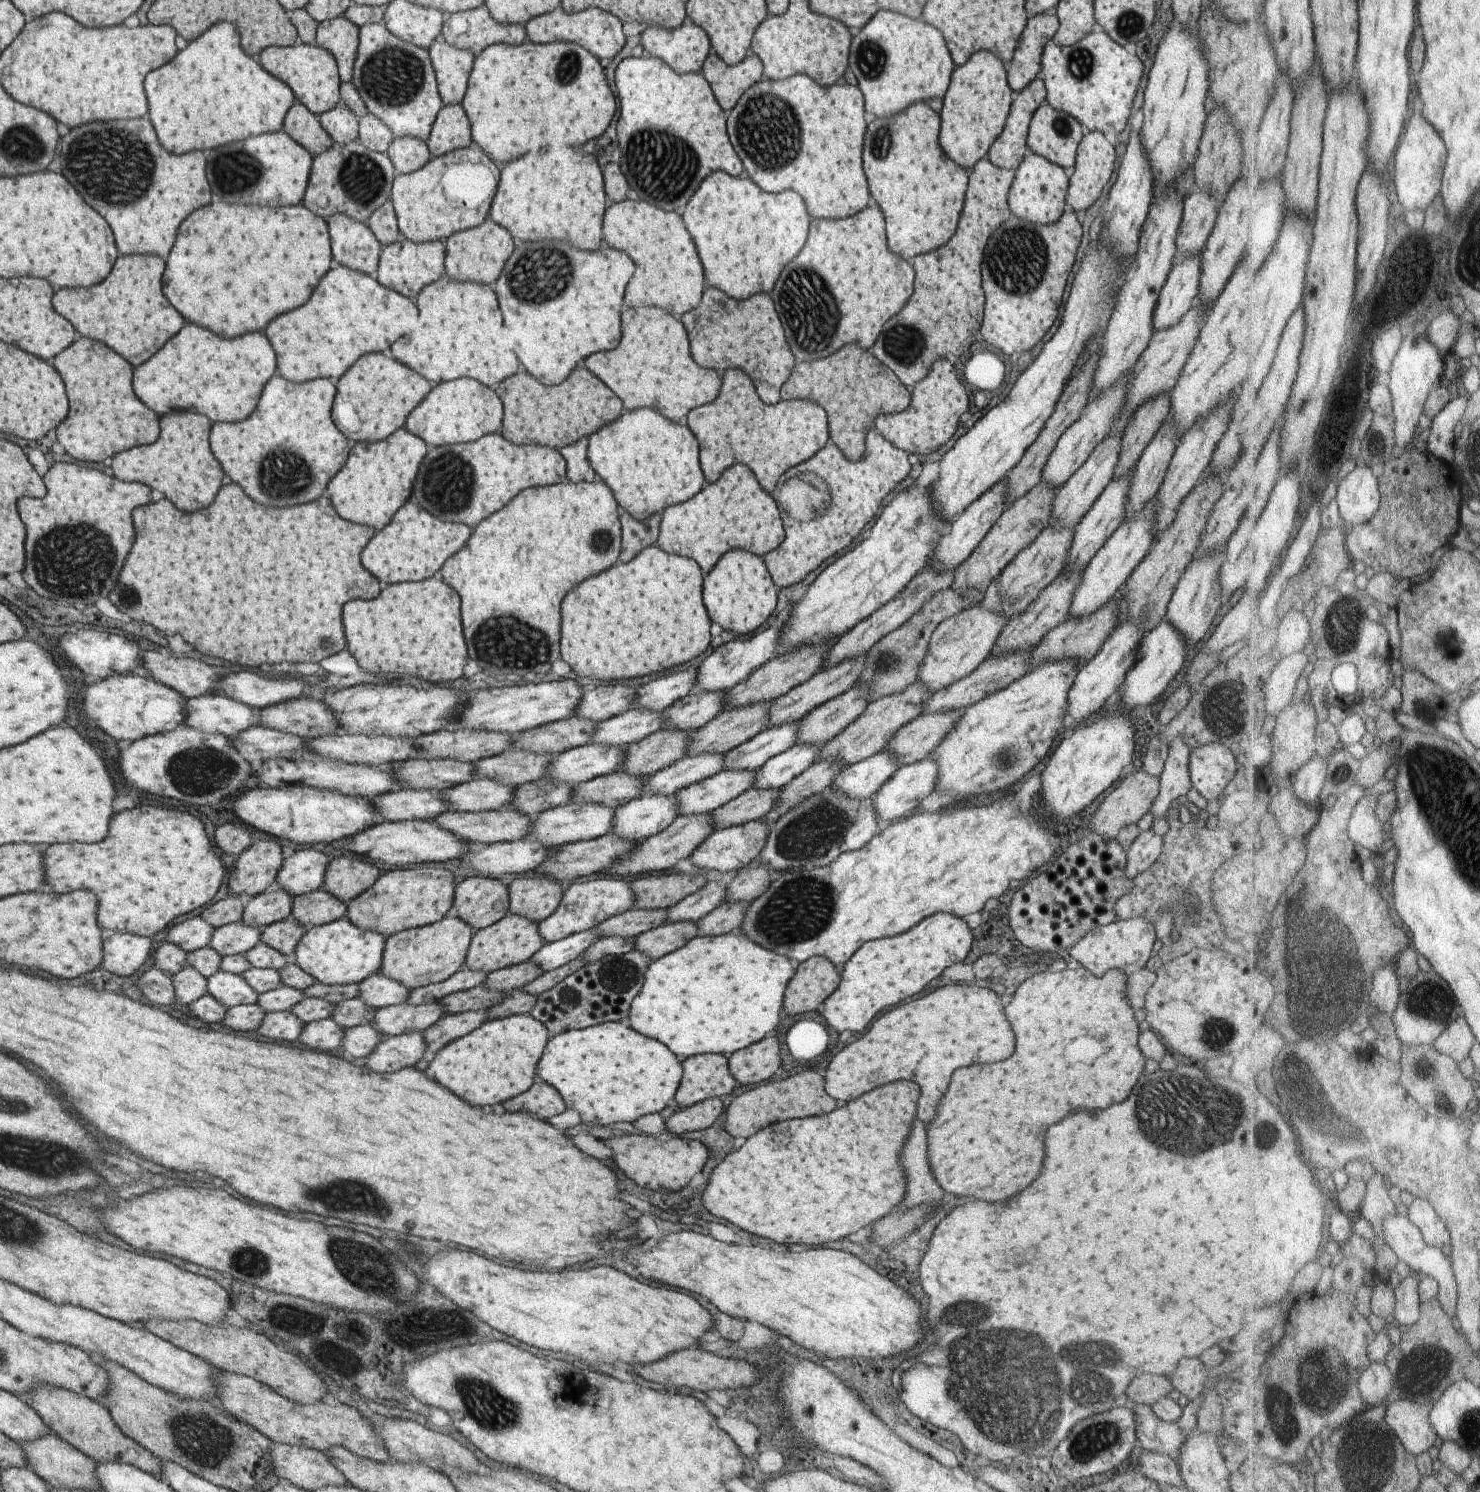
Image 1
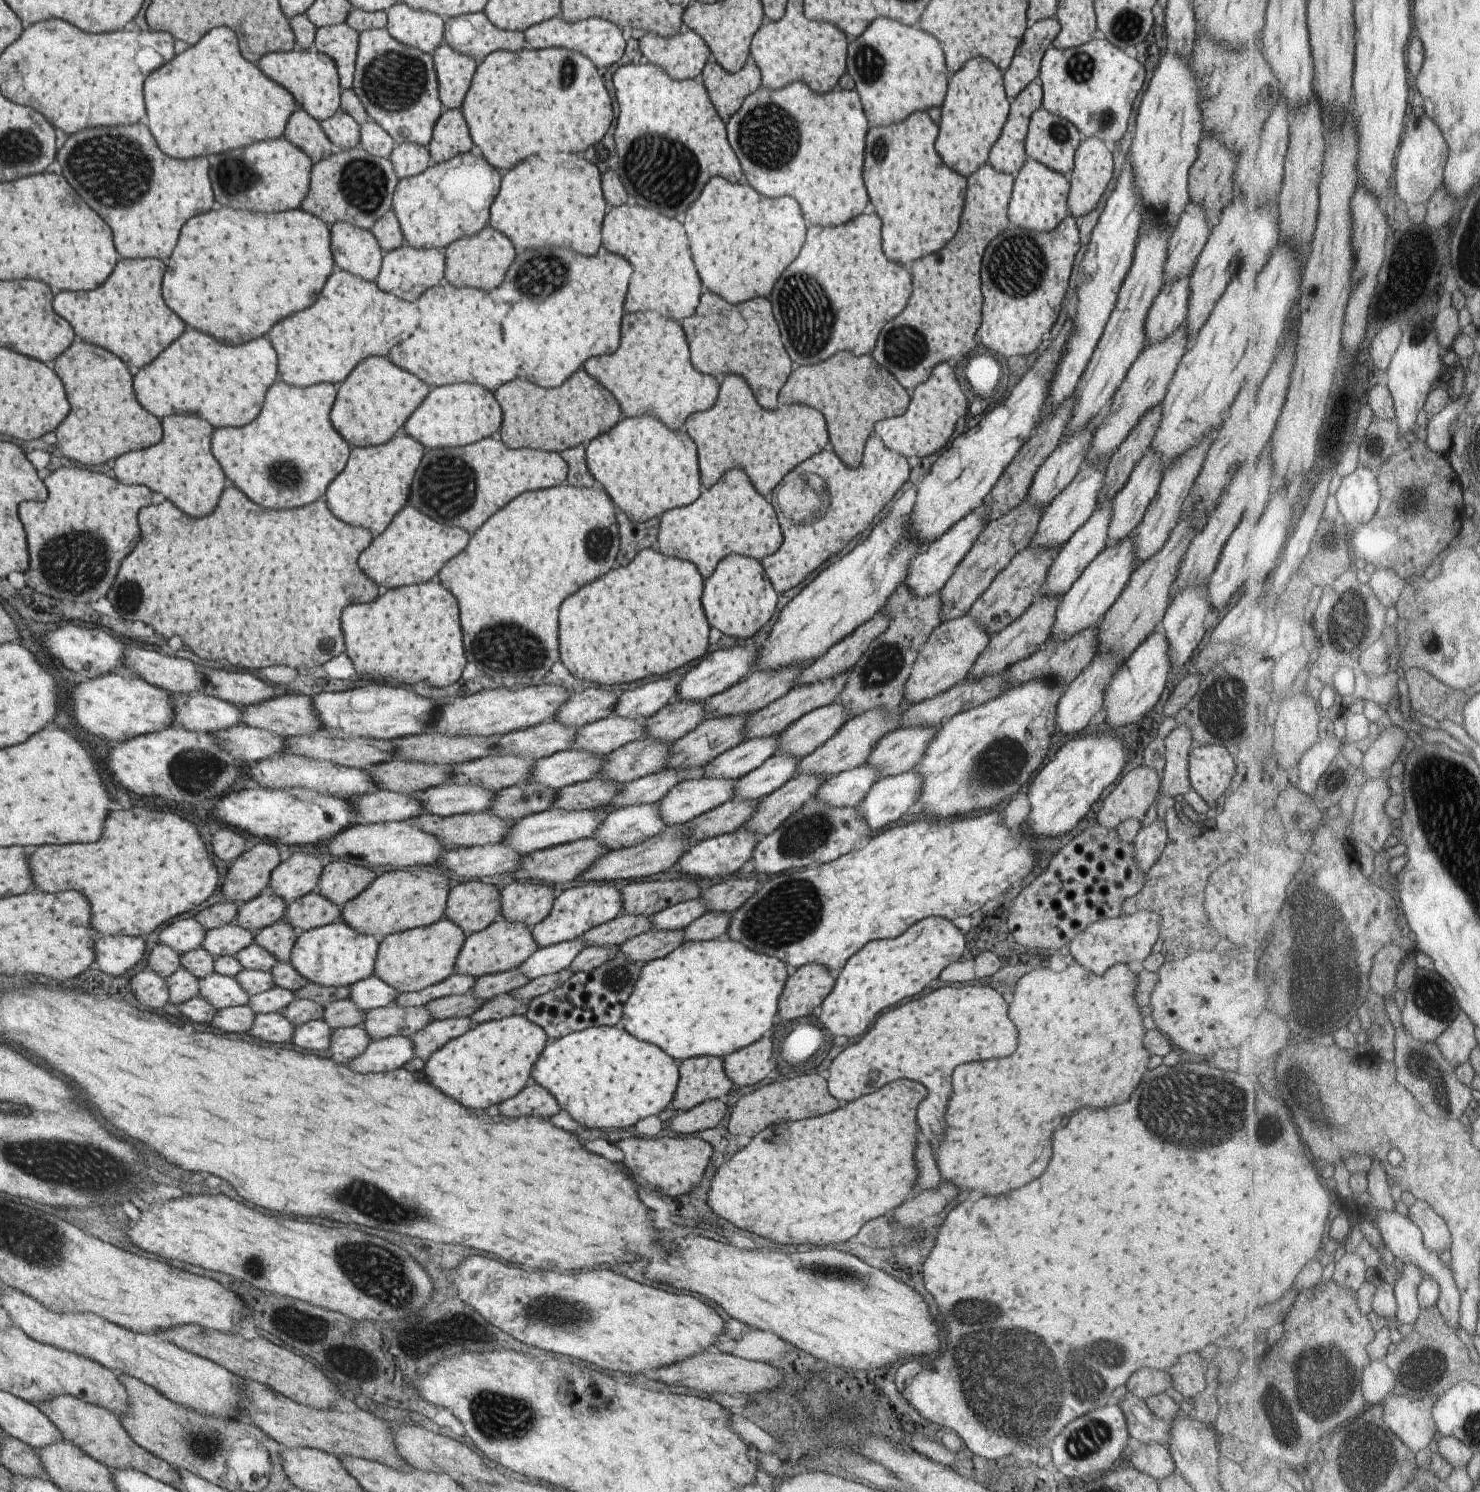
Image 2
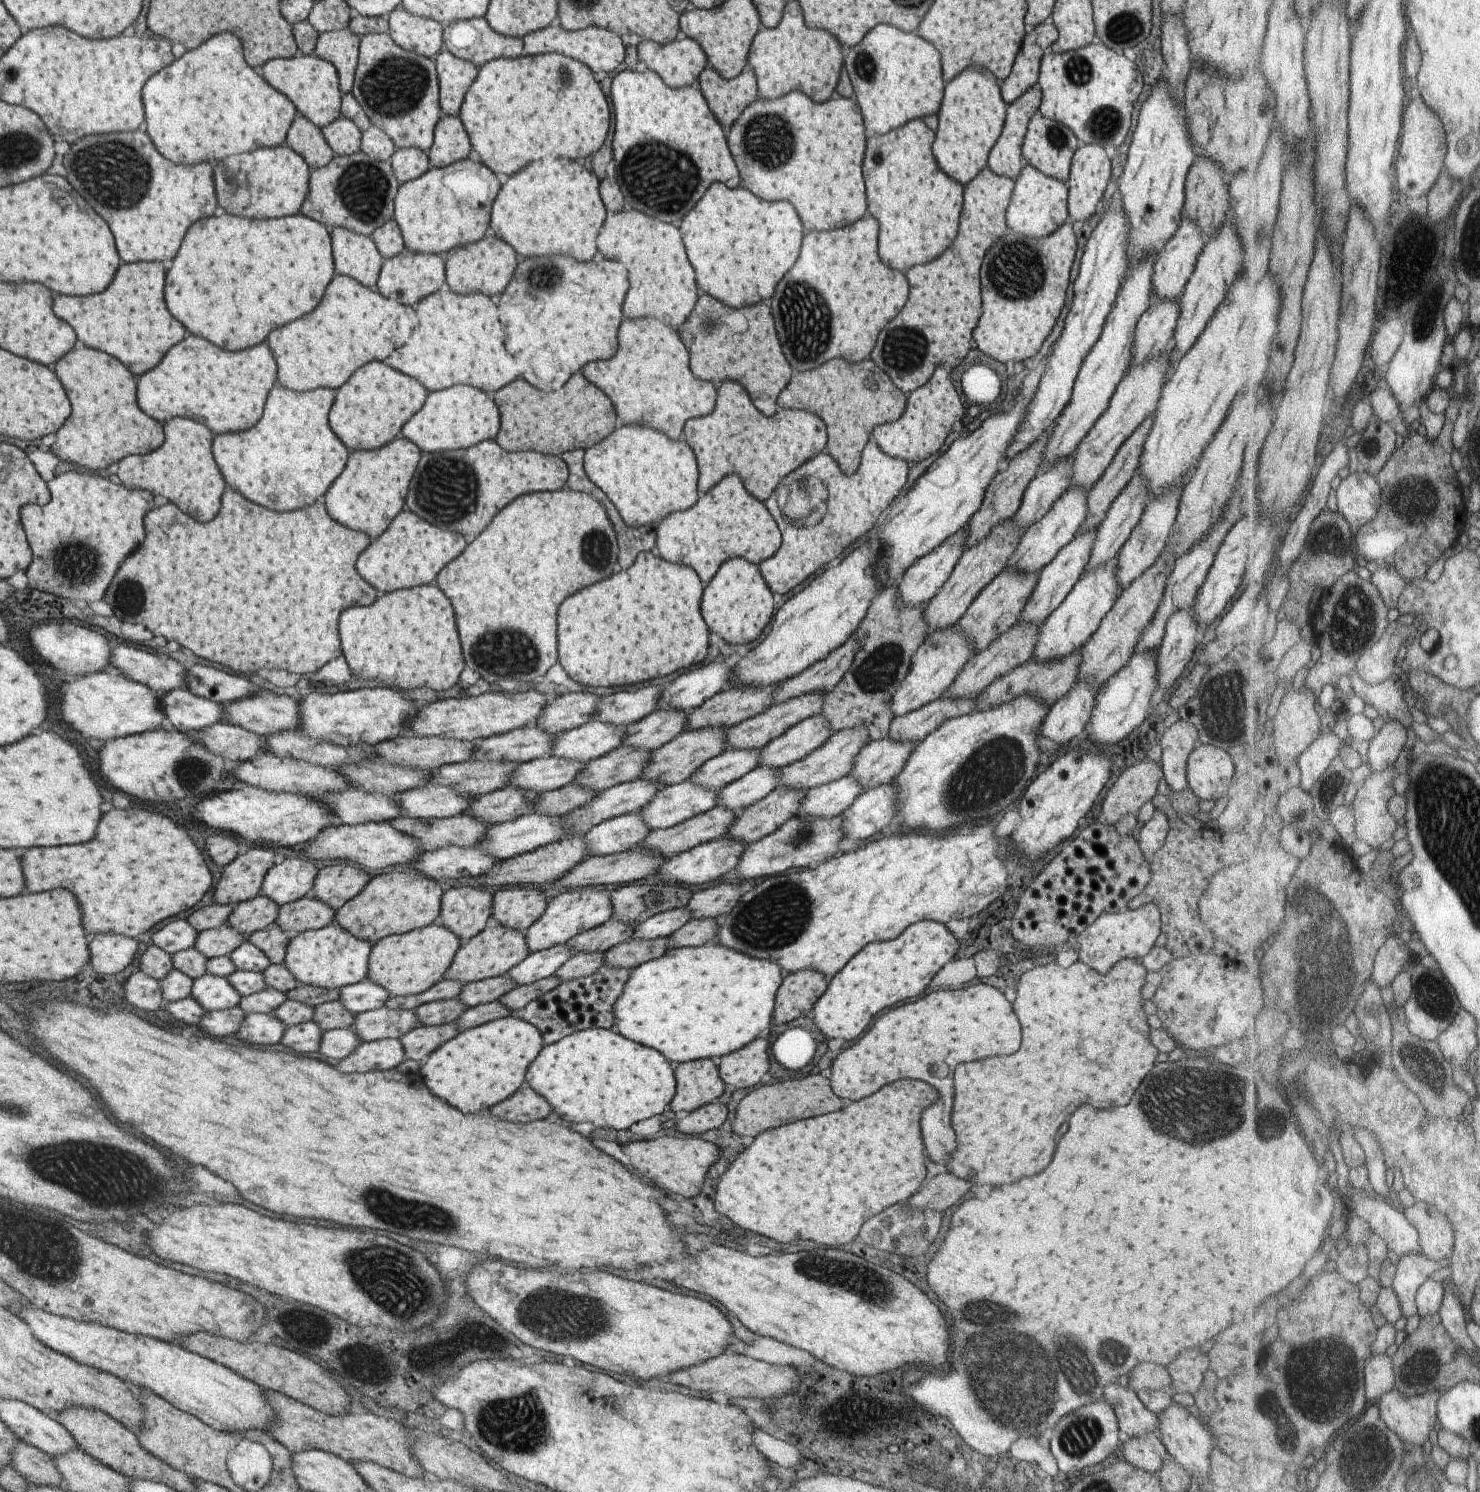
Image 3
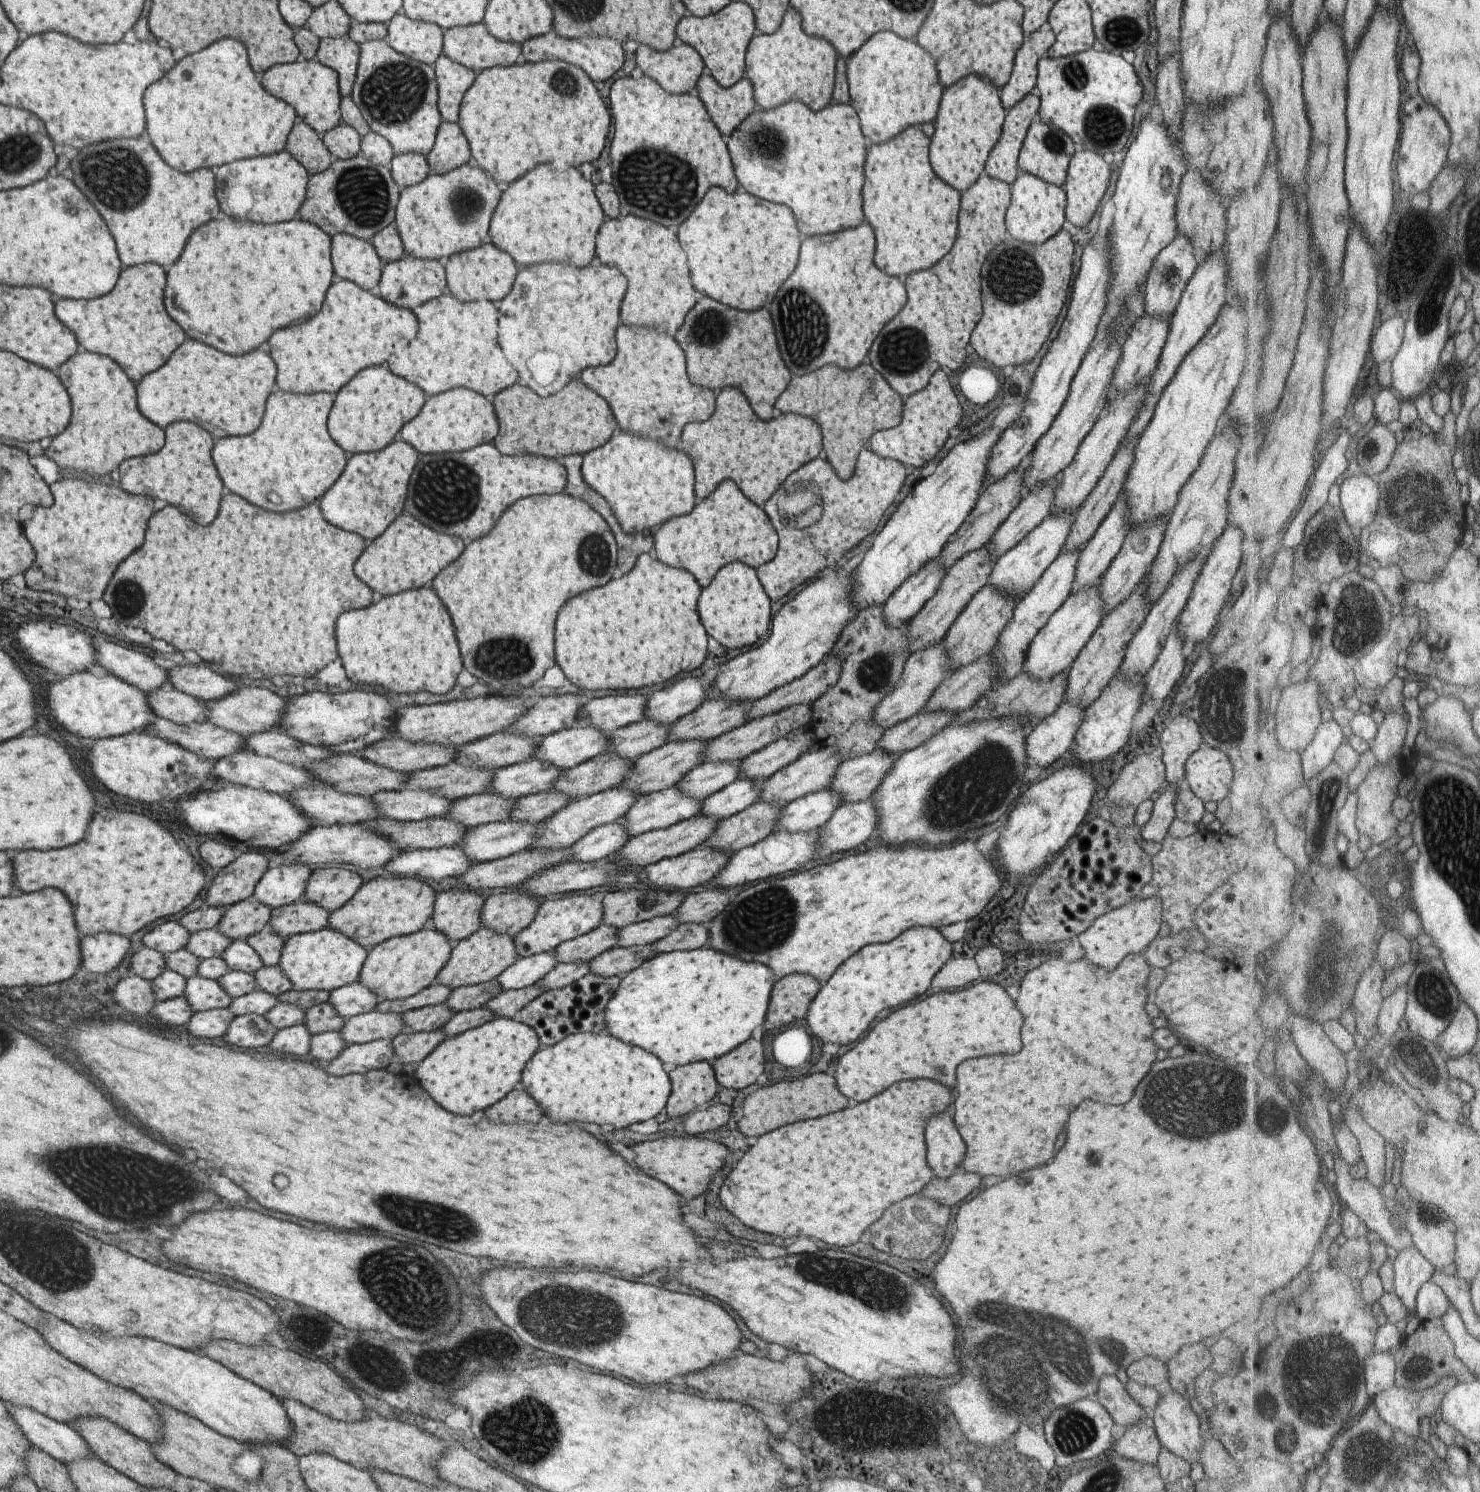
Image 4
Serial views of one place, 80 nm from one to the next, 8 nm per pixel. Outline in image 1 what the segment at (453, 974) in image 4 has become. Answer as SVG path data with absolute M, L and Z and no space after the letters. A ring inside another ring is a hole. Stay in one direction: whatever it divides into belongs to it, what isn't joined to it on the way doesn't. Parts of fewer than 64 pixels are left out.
M507 912L503 918L492 925L474 931L467 954L465 954L463 968L481 970L488 974L495 969L526 962L544 944L545 940L537 932L537 922L531 922L523 916Z

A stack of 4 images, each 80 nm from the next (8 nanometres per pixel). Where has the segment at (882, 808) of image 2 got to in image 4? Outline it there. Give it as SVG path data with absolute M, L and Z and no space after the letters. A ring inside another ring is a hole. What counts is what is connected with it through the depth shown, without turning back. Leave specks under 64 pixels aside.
M870 798L837 807L825 824L815 829L818 845L811 859L819 860L835 852L847 852L850 848L859 847L875 829L878 821L876 814Z

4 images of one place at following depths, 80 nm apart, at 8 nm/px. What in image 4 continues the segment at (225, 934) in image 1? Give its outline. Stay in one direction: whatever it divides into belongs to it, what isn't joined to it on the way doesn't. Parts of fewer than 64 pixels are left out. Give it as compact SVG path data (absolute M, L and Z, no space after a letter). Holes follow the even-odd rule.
M203 929L190 933L184 949L199 960L219 957L230 945L231 940L217 929Z

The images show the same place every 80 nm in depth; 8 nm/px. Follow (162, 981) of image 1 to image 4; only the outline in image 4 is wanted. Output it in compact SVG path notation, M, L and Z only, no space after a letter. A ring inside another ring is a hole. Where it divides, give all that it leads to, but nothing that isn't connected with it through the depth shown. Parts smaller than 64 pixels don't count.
M125 976L113 986L113 1002L131 1014L142 1017L154 1006L152 982L138 976Z

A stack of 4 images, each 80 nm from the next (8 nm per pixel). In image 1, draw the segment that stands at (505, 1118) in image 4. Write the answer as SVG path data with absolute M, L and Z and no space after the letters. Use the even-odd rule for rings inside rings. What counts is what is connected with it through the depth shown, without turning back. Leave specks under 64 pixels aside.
M536 1080L529 1090L502 1103L507 1112L523 1112L546 1121L565 1110L559 1092L547 1082Z

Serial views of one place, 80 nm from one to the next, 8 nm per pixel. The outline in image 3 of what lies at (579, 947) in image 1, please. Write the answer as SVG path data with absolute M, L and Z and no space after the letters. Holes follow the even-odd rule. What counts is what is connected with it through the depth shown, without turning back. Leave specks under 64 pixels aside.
M564 944L529 953L505 974L515 985L528 985L551 977L571 955Z

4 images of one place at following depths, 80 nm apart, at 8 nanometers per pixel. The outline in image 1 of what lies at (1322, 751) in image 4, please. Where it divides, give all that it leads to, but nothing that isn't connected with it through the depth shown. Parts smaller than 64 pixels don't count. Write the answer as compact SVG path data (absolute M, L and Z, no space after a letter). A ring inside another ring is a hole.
M1315 755L1297 774L1289 785L1306 803L1322 805L1321 793L1328 777L1328 758Z

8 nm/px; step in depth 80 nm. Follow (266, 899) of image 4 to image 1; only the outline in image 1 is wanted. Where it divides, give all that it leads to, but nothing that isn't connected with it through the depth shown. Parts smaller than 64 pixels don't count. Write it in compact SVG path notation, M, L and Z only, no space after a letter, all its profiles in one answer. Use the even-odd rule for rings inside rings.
M315 849L294 851L283 860L274 886L289 892L292 898L319 889L329 864L330 859Z

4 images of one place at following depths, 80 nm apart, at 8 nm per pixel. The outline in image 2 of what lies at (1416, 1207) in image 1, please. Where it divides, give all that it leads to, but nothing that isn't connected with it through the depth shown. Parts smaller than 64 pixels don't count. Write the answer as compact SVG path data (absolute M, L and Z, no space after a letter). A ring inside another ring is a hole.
M1416 1200L1408 1215L1424 1232L1424 1243L1433 1252L1443 1254L1454 1245L1453 1234L1448 1222L1427 1201Z

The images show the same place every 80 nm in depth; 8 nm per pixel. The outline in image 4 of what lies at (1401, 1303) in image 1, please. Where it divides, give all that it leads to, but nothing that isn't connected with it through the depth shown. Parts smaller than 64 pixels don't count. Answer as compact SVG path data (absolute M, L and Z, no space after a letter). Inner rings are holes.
M1414 1244L1397 1251L1393 1263L1394 1291L1412 1313L1417 1312L1420 1290L1426 1282L1432 1280L1433 1273L1438 1268Z

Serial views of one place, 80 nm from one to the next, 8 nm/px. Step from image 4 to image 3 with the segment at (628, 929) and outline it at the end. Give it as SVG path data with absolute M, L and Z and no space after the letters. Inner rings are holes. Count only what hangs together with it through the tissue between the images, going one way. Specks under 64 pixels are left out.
M685 908L663 911L636 923L629 939L653 940L668 937L689 920L690 914Z

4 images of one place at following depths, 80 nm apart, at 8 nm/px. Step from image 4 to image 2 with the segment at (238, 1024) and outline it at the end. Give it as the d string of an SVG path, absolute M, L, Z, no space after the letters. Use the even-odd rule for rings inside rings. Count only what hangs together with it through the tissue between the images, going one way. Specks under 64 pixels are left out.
M257 1013L254 1016L253 1025L246 1032L255 1040L261 1042L275 1042L275 1044L283 1044L290 1042L290 1038L294 1034L294 1026L290 1020L287 1020L279 1013Z

